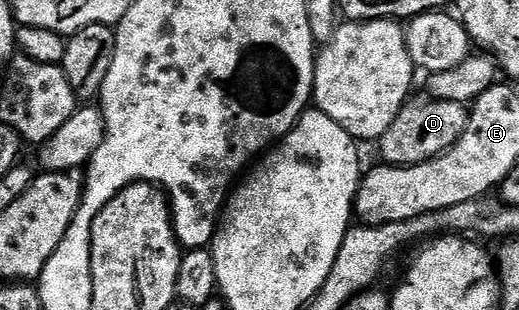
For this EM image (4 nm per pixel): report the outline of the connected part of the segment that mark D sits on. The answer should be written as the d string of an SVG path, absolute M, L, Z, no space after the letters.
M429 97L411 98L400 109L396 121L388 125L388 133L384 133L381 139L377 140L376 147L382 150L381 162L395 167L411 167L443 155L458 140L460 133L464 133L469 116L465 103L440 101Z

